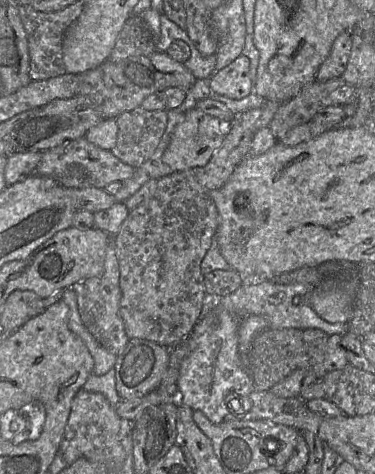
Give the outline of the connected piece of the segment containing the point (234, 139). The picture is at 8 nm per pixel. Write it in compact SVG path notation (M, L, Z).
M267 100L259 108L236 114L231 125L227 123L227 134L221 146L206 165L173 172L158 179L156 190L150 198L129 211L119 232L114 236L122 293L119 310L129 339L145 339L172 348L185 341L203 316L207 305L201 263L218 227L218 210L210 192L221 188L236 166L250 154L254 135L259 129L270 125L280 104Z

